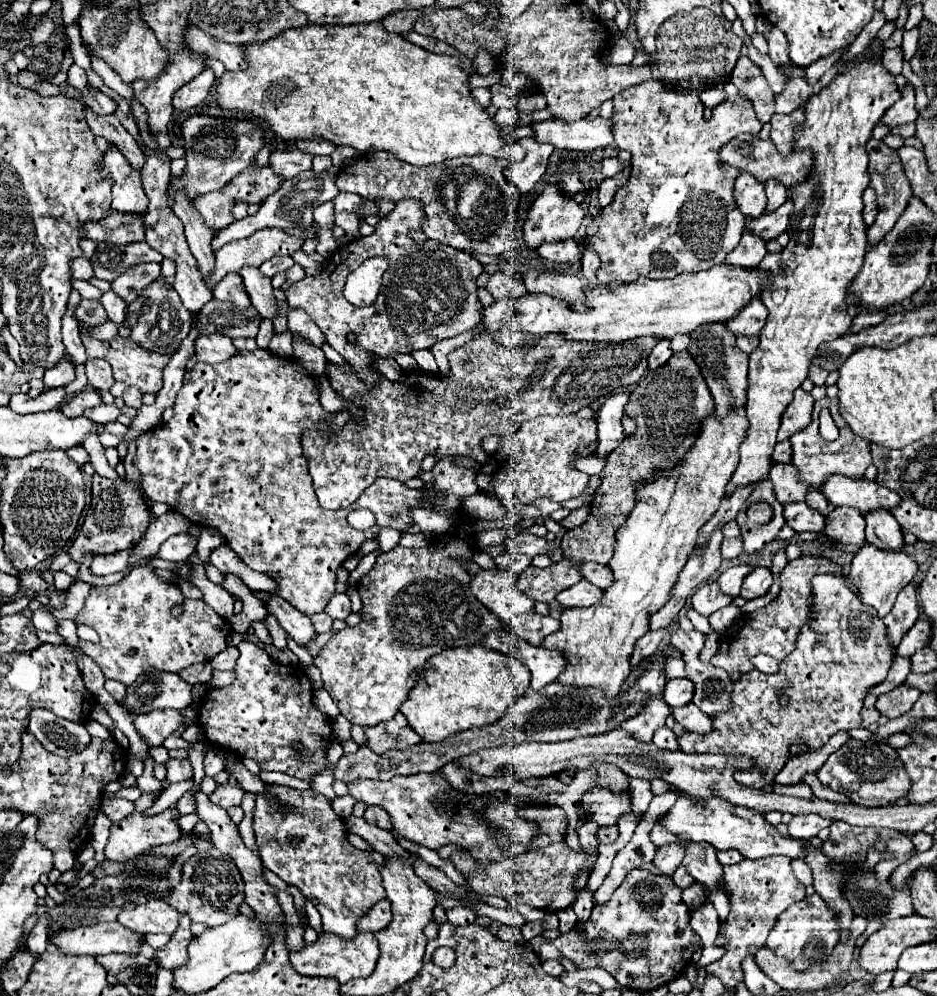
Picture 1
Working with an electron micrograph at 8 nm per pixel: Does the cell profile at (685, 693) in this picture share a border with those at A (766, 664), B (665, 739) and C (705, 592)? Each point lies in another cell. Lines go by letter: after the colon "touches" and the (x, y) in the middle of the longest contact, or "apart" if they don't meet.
A: apart
B: apart
C: apart

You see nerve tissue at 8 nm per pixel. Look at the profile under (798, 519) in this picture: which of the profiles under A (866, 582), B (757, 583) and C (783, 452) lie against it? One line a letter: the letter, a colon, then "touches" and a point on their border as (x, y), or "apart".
A: apart
B: apart
C: apart

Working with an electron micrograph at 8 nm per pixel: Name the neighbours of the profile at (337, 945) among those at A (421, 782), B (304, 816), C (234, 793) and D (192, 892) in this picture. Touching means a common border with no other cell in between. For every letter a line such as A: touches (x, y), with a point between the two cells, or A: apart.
A: apart
B: touches (340, 936)
C: apart
D: apart

